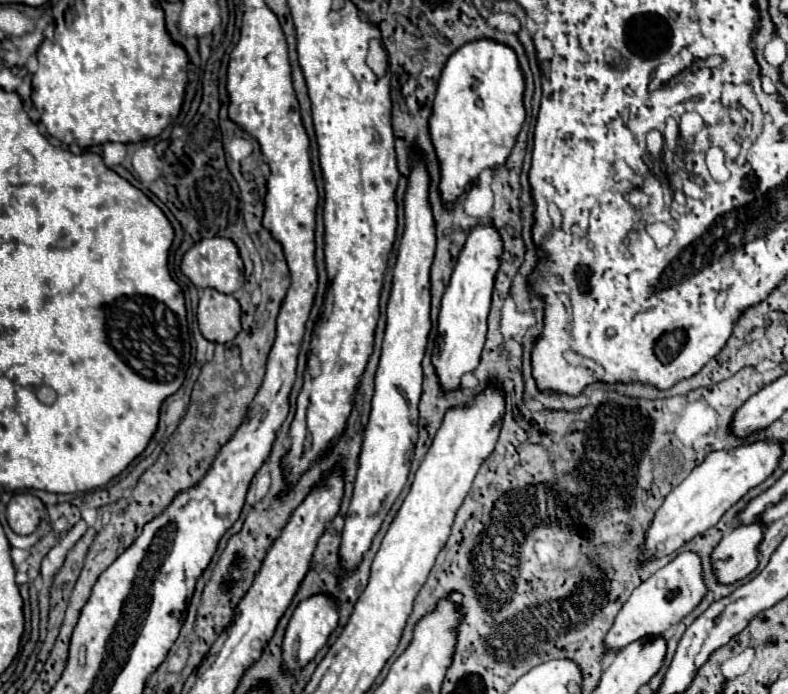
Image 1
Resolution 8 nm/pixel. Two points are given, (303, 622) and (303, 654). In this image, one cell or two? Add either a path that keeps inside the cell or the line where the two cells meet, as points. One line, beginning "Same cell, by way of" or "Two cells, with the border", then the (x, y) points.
Same cell, by way of (308, 638)

